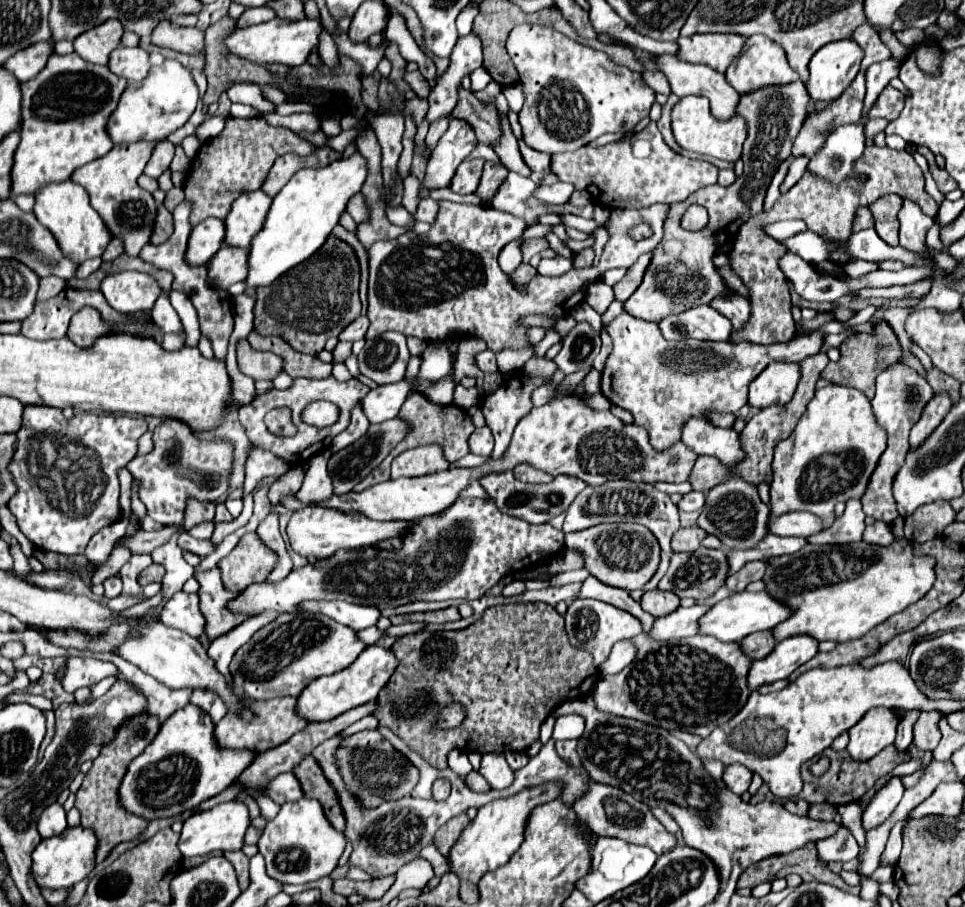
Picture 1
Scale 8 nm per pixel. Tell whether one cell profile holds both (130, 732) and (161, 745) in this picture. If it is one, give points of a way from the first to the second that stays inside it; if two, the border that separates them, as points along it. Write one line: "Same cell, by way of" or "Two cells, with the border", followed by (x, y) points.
Two cells, with the border (119, 787), (122, 778), (126, 775), (128, 764), (131, 764), (132, 760), (152, 743), (155, 735), (160, 731), (161, 723)

